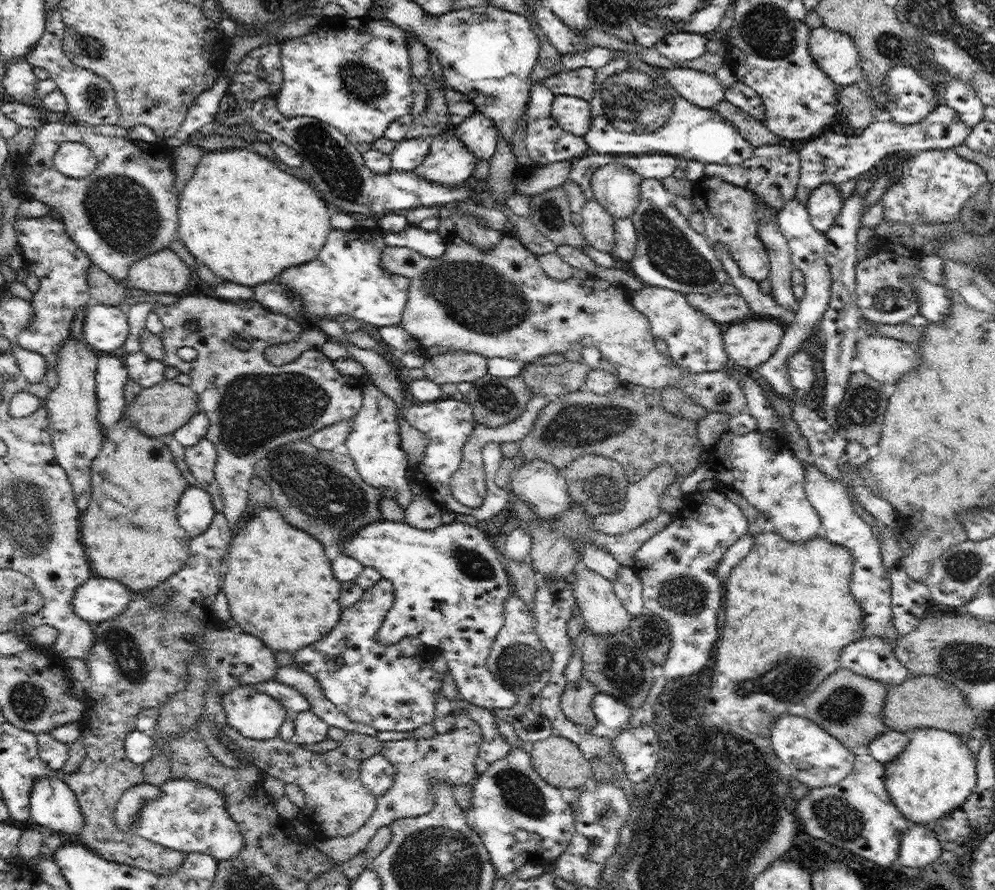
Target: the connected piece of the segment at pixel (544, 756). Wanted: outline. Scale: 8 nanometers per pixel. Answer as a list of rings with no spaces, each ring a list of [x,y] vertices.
[[[562,735],[536,741],[529,753],[534,770],[554,788],[585,788],[593,776],[591,761]]]

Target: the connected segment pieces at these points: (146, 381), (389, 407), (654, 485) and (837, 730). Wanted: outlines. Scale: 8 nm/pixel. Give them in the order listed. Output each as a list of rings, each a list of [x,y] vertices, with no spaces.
[[[145,352],[130,353],[125,360],[127,377],[143,388],[150,388],[165,380],[165,365],[152,360]]]
[[[374,383],[368,384],[363,389],[363,403],[359,413],[353,418],[352,432],[348,436],[346,447],[348,447],[348,454],[351,456],[351,459],[354,460],[355,468],[359,472],[359,475],[362,476],[364,482],[368,483],[370,486],[377,488],[381,492],[382,497],[388,497],[394,499],[398,504],[398,509],[401,509],[403,512],[405,508],[413,501],[412,491],[410,491],[410,482],[406,478],[408,474],[409,462],[407,459],[406,452],[401,448],[401,438],[399,434],[399,422],[397,421],[400,417],[400,408],[393,401],[392,398],[386,396],[385,392],[382,392],[382,389],[378,388]]]
[[[659,464],[638,482],[629,483],[625,505],[618,512],[592,518],[593,527],[610,535],[638,528],[661,513],[660,495],[672,484],[675,472],[668,464]]]
[[[840,666],[820,684],[814,694],[806,697],[806,717],[840,740],[846,748],[856,753],[862,752],[869,742],[888,729],[882,714],[887,687],[884,683],[860,676],[853,670]]]

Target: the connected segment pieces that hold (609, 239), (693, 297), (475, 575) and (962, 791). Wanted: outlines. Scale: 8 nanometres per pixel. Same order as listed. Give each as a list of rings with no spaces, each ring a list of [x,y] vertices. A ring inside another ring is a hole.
[[[595,198],[586,201],[580,214],[583,220],[580,229],[587,240],[587,244],[596,250],[610,253],[615,247],[614,217]]]
[[[729,278],[719,291],[706,294],[690,293],[687,300],[694,309],[723,327],[748,320],[748,316],[752,314],[749,305]]]
[[[402,518],[396,521],[381,519],[366,524],[343,540],[338,554],[359,560],[364,567],[375,568],[394,588],[394,604],[376,633],[380,644],[390,646],[406,637],[419,638],[445,658],[462,699],[488,708],[516,704],[518,694],[504,686],[503,681],[499,681],[487,667],[494,639],[505,623],[504,603],[513,595],[513,590],[505,561],[488,540],[486,532],[456,521],[425,530],[411,527]]]
[[[939,728],[910,730],[904,752],[885,763],[885,788],[906,820],[931,825],[962,807],[977,786],[977,760],[966,739]]]

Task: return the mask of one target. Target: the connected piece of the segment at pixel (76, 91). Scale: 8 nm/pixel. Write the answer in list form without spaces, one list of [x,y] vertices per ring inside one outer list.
[[[58,6],[53,10],[47,10],[45,31],[42,33],[42,38],[34,47],[34,50],[26,56],[26,60],[33,67],[45,68],[49,74],[48,79],[38,81],[36,96],[42,100],[50,95],[52,90],[58,88],[67,101],[66,113],[72,115],[72,118],[79,125],[95,127],[99,124],[117,124],[121,117],[121,110],[116,101],[116,96],[114,96],[114,89],[108,79],[101,77],[99,74],[94,74],[91,70],[75,65],[67,57],[63,49],[64,31],[65,26],[62,15],[58,11]]]

